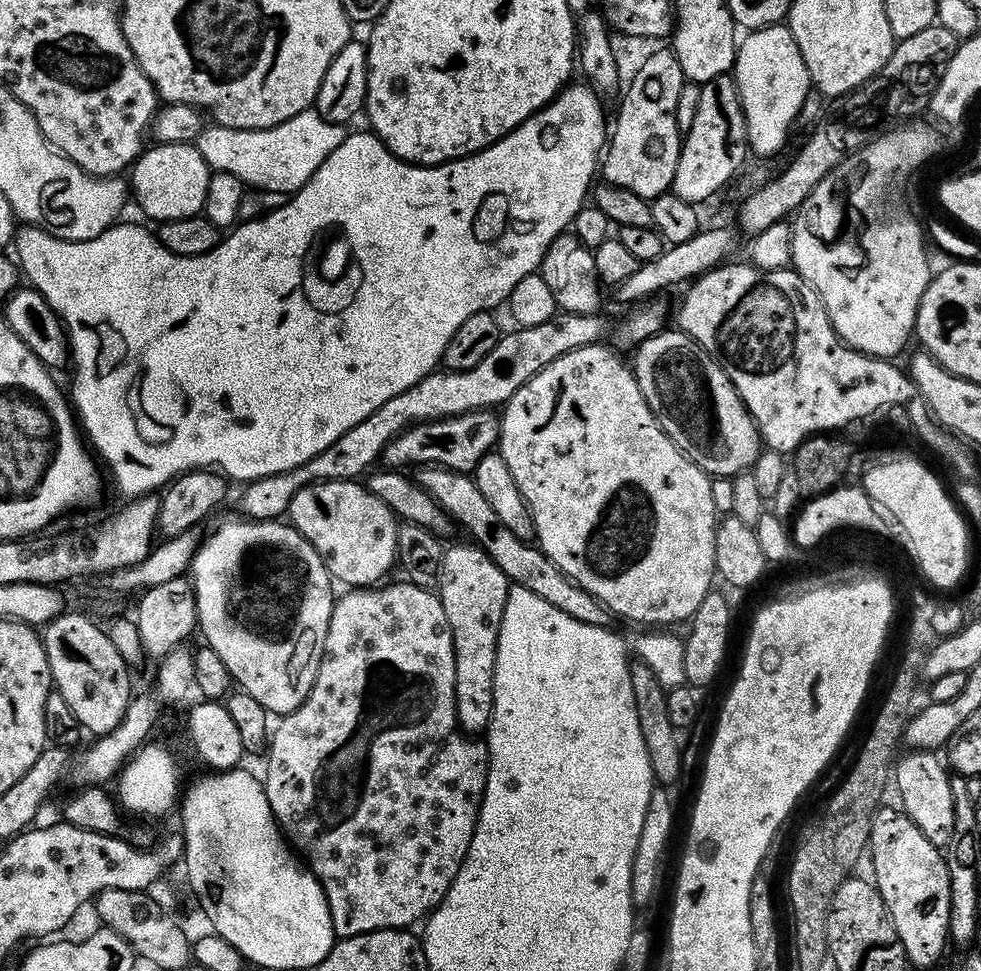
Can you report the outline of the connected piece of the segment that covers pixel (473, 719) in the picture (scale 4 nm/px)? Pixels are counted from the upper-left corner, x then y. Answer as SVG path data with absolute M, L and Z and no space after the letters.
M472 542L467 543L452 544L449 548L447 545L443 549L438 595L454 638L456 720L465 733L480 734L492 720L498 634L502 614L506 610L510 582L483 548Z

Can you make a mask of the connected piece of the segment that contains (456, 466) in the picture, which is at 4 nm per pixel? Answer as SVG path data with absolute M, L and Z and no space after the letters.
M481 410L479 412L464 412L460 416L448 416L445 420L429 420L423 424L413 424L412 427L399 432L390 442L392 448L387 445L384 451L388 453L388 460L392 460L388 466L392 470L404 470L407 469L407 464L412 464L411 466L432 465L438 468L449 468L455 472L471 473L472 469L478 466L481 458L497 447L499 439L499 415L492 410Z

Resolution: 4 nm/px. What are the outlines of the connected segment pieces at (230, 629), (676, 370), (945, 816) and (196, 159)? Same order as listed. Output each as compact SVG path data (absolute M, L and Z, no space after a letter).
M239 519L218 525L192 558L190 583L196 601L198 632L204 635L203 643L226 662L233 681L257 700L265 712L292 712L308 697L318 674L332 617L334 581L318 550L291 523L279 519Z
M665 330L646 338L646 342L634 349L636 381L646 398L646 406L662 426L662 430L703 472L712 478L731 478L747 472L760 456L762 441L754 418L742 402L738 390L730 382L720 360L708 352L696 340L691 340L679 330Z
M912 750L907 754L909 756L905 760L897 759L894 764L894 788L896 784L896 792L900 795L899 807L905 816L912 819L914 826L930 838L932 844L941 850L947 849L954 834L952 776L945 761L941 757L940 761L935 751Z
M156 144L150 148L130 168L130 188L141 210L155 222L201 215L210 169L199 150L192 144Z

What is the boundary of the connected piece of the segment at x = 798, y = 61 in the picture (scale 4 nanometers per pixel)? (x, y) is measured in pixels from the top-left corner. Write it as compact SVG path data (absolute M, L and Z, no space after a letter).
M783 23L749 31L736 49L734 79L746 118L748 147L760 156L772 156L784 148L788 131L797 123L810 87L806 62L794 42L794 34Z

